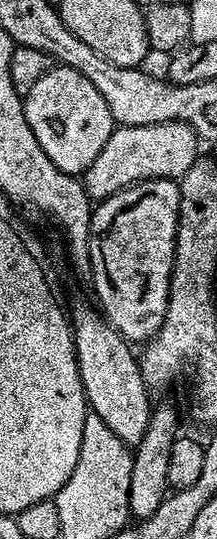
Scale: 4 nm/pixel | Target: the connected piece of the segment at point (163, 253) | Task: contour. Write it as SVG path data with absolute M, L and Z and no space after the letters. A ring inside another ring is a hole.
M151 179L96 202L91 215L88 272L93 273L93 289L97 292L98 301L96 304L104 313L105 320L130 343L147 342L155 336L159 327L163 327L175 259L180 198L181 187L176 180Z

